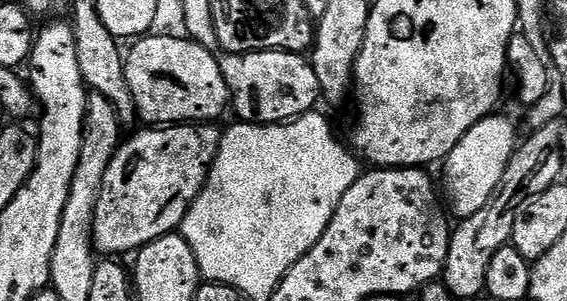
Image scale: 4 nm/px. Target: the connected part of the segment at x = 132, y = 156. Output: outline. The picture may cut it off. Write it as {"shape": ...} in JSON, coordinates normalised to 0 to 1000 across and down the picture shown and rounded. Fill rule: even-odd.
{"shape":[[[333,405],[328,412],[307,412],[302,419],[284,422],[280,432],[254,432],[261,439],[247,439],[242,452],[233,452],[217,468],[205,498],[199,532],[187,565],[183,601],[180,605],[178,651],[173,658],[171,691],[166,698],[162,794],[164,821],[183,850],[210,850],[208,844],[238,841],[254,824],[268,801],[275,801],[280,787],[305,781],[316,761],[317,741],[328,724],[328,711],[335,698],[335,684],[349,658],[349,645],[360,628],[360,611],[367,601],[367,568],[374,558],[377,525],[388,495],[390,429],[381,429],[383,415],[374,405]]]}

